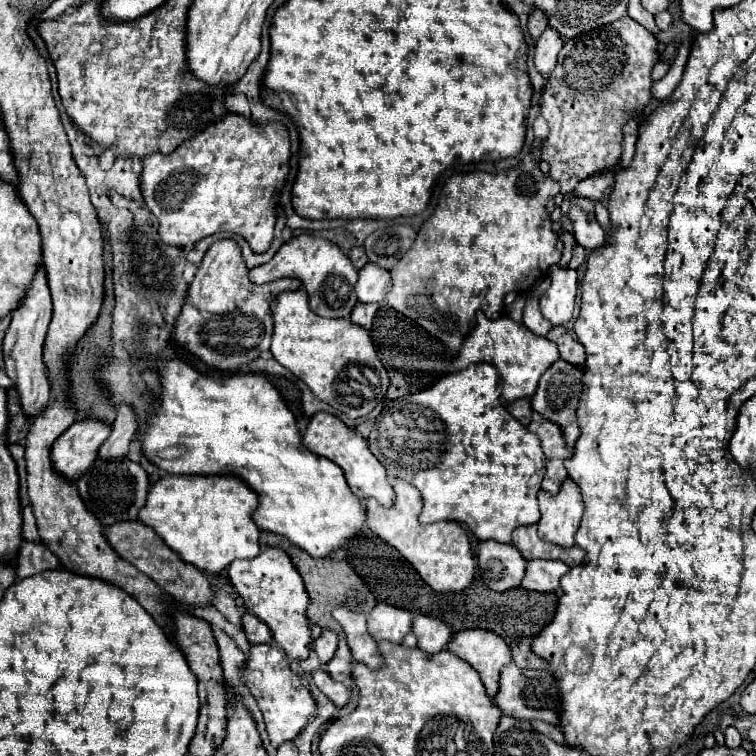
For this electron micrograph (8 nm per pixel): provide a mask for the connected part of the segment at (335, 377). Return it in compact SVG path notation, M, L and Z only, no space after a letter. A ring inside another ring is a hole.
M303 289L279 293L271 303L271 315L275 323L271 341L275 361L305 381L315 397L351 419L365 417L385 399L389 375L365 327L349 319L325 319L315 315L309 309L309 299Z

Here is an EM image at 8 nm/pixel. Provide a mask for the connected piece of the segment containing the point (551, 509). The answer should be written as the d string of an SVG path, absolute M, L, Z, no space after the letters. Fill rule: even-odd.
M567 479L557 495L539 491L539 507L539 537L561 547L573 547L585 511L579 485L573 479Z

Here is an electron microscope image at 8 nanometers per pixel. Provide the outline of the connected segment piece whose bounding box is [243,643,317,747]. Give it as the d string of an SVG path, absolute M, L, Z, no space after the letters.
M279 643L253 645L251 653L249 653L247 669L243 673L243 681L255 695L259 709L265 717L267 733L269 733L273 747L293 741L301 733L301 729L311 721L311 717L317 709L317 703L315 703L311 691L307 687L303 687L301 677L289 669L285 659L287 659L287 653L283 651L283 647L279 647Z

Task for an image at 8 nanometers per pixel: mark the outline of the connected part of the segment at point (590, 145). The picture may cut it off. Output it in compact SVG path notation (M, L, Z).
M621 17L619 21L593 29L589 33L577 35L565 41L563 51L559 53L559 63L543 89L541 95L541 115L549 123L549 135L543 141L541 157L551 165L551 179L561 185L561 193L571 193L579 181L613 171L623 155L623 127L633 117L633 113L653 101L653 77L651 69L659 61L659 41L653 33L641 27L631 17Z

